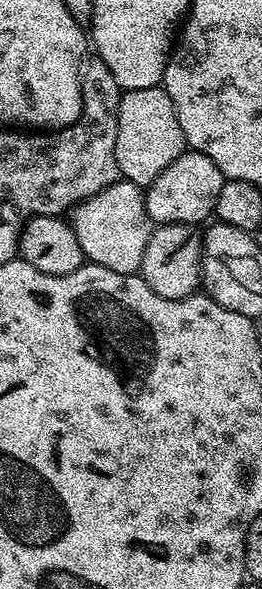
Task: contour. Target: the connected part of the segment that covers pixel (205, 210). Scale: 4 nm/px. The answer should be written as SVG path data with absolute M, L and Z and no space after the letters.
M188 149L169 168L157 176L150 186L146 187L147 215L152 223L168 226L169 224L185 224L193 226L203 224L214 215L217 204L217 192L221 192L221 184L224 182L221 168L209 160L209 156L199 154L193 149Z

